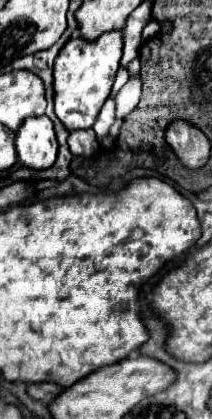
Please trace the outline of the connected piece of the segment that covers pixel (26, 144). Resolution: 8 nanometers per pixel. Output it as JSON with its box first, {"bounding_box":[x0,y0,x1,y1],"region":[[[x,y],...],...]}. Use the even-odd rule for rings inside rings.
{"bounding_box":[16,115,58,169],"region":[[[48,115],[28,117],[16,131],[16,153],[22,165],[32,169],[48,169],[58,155],[54,123]]]}

